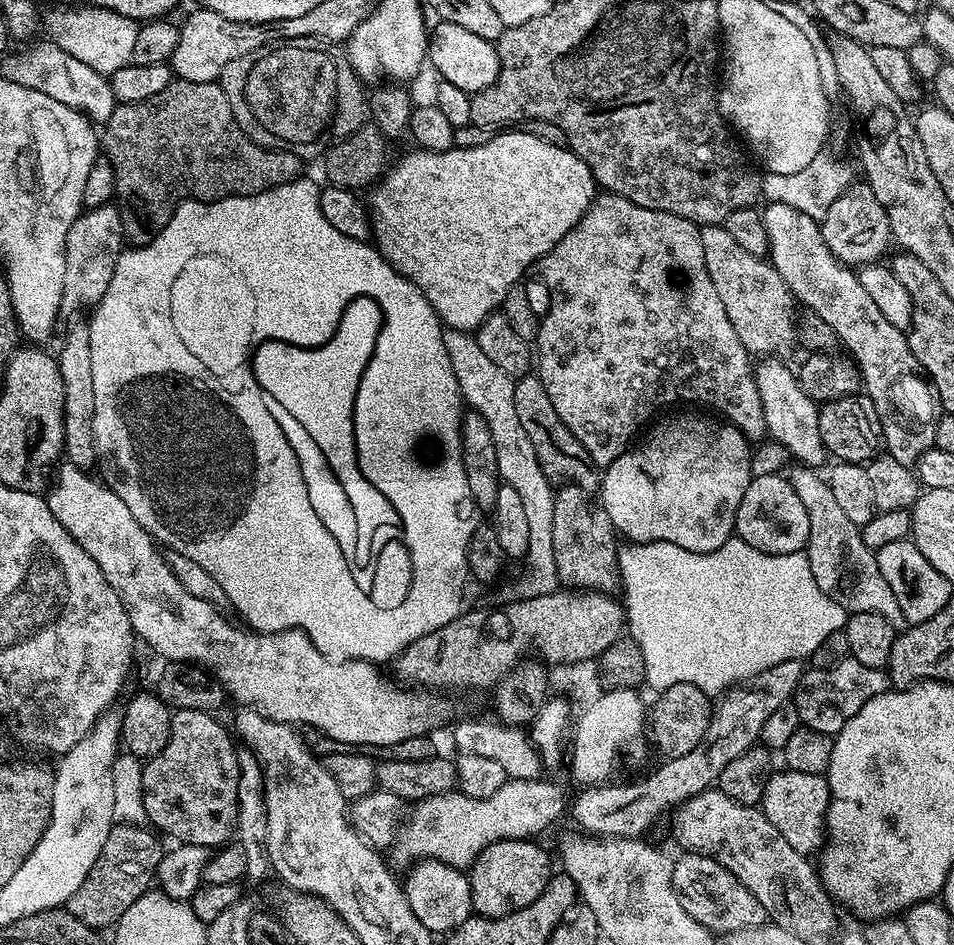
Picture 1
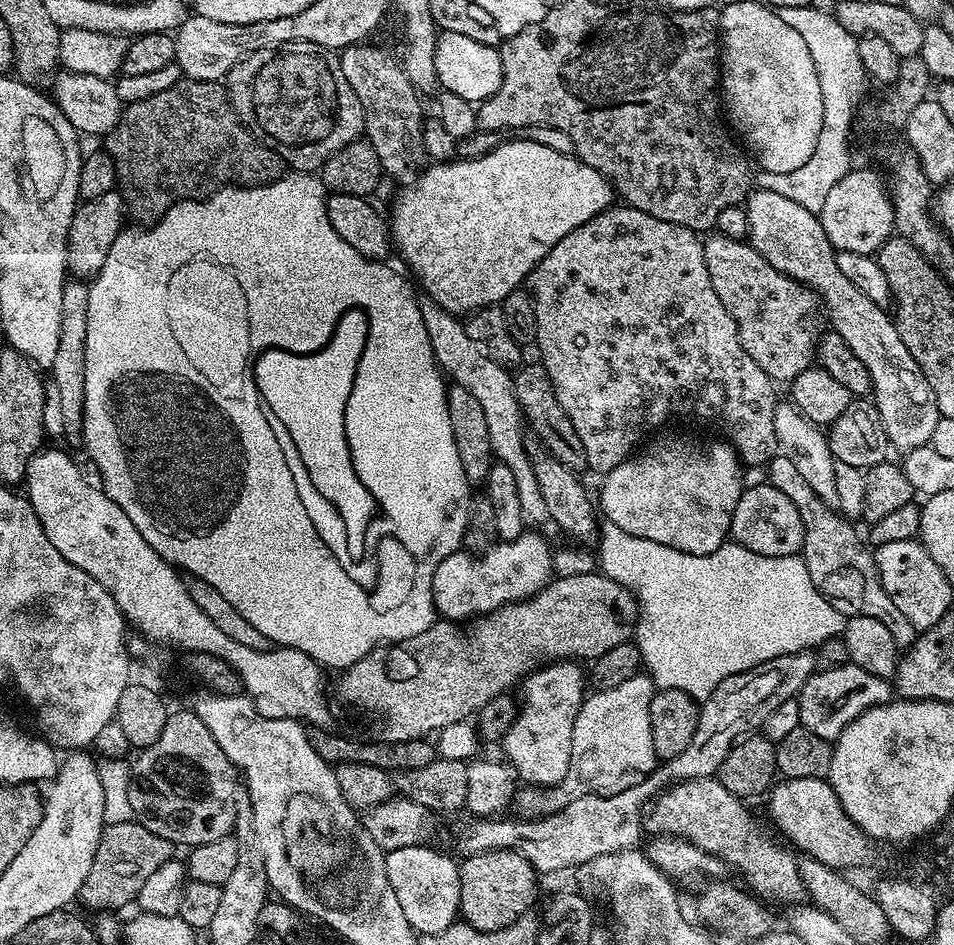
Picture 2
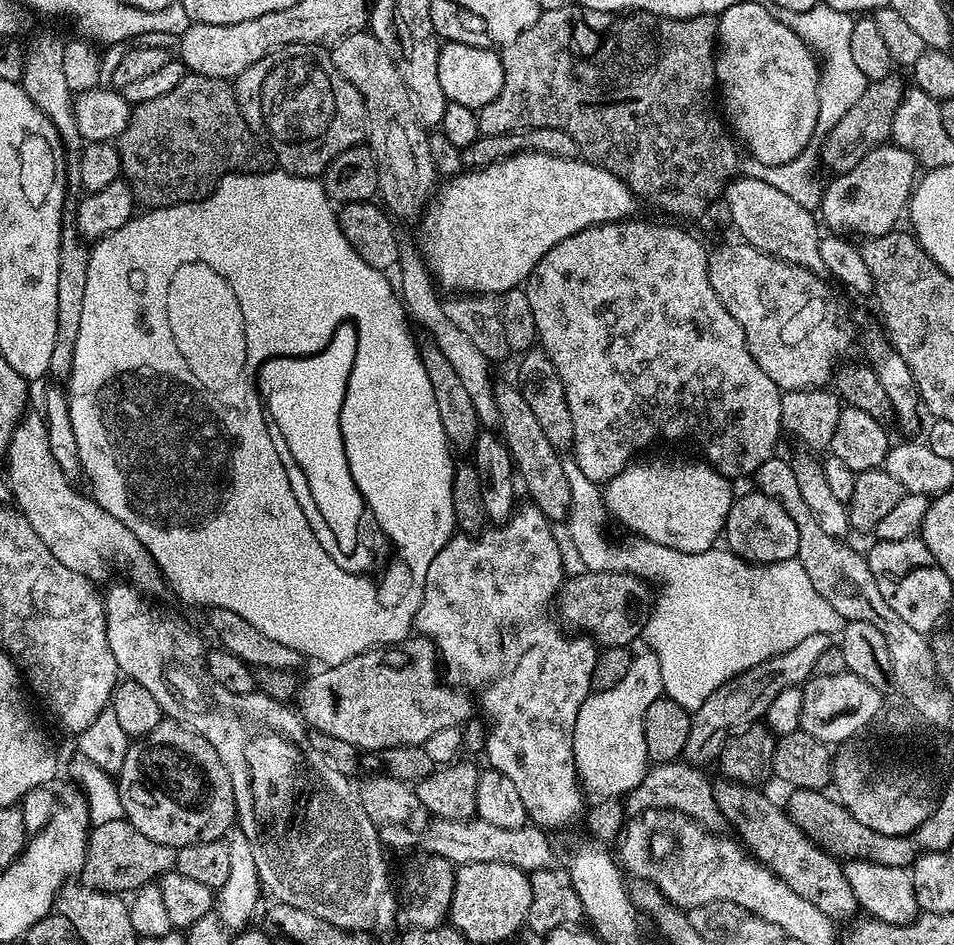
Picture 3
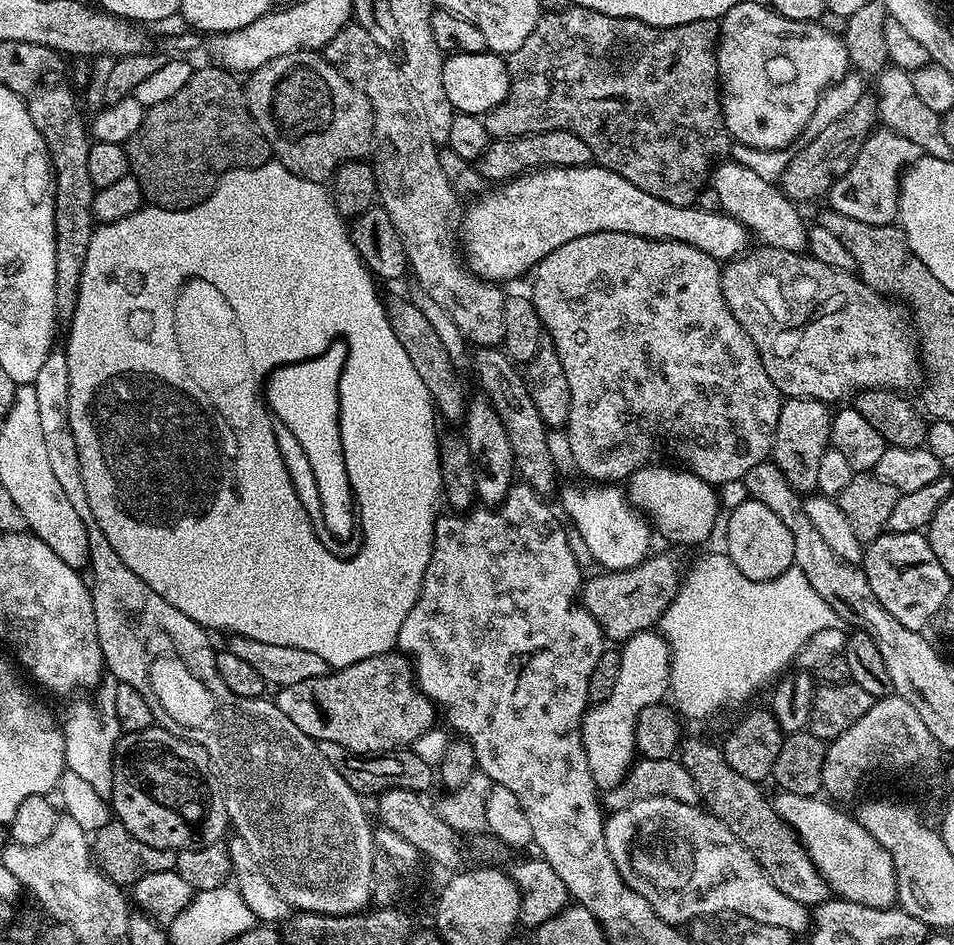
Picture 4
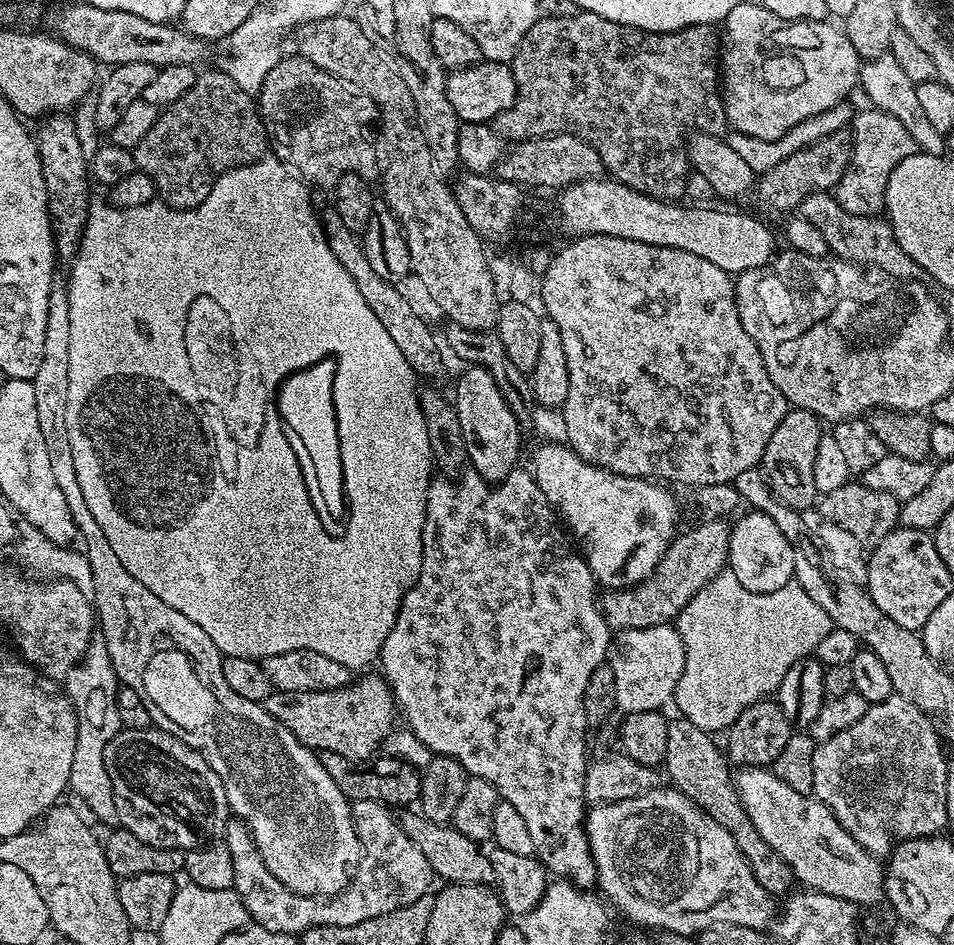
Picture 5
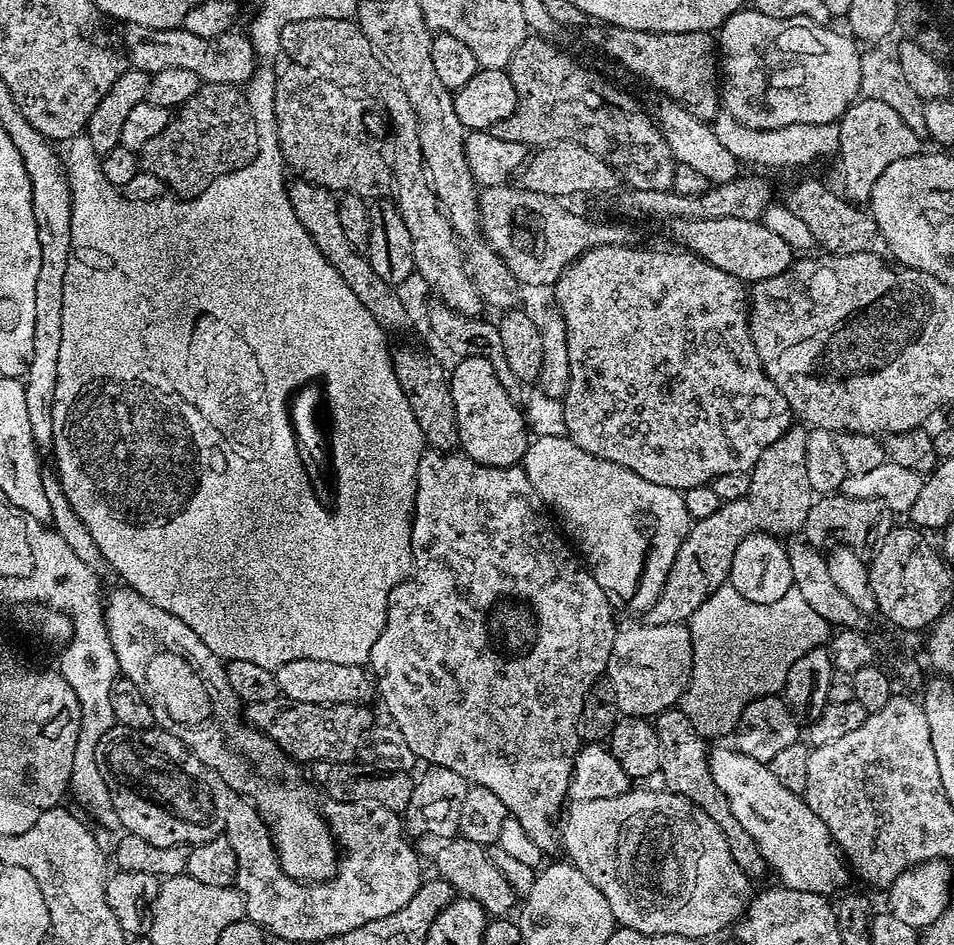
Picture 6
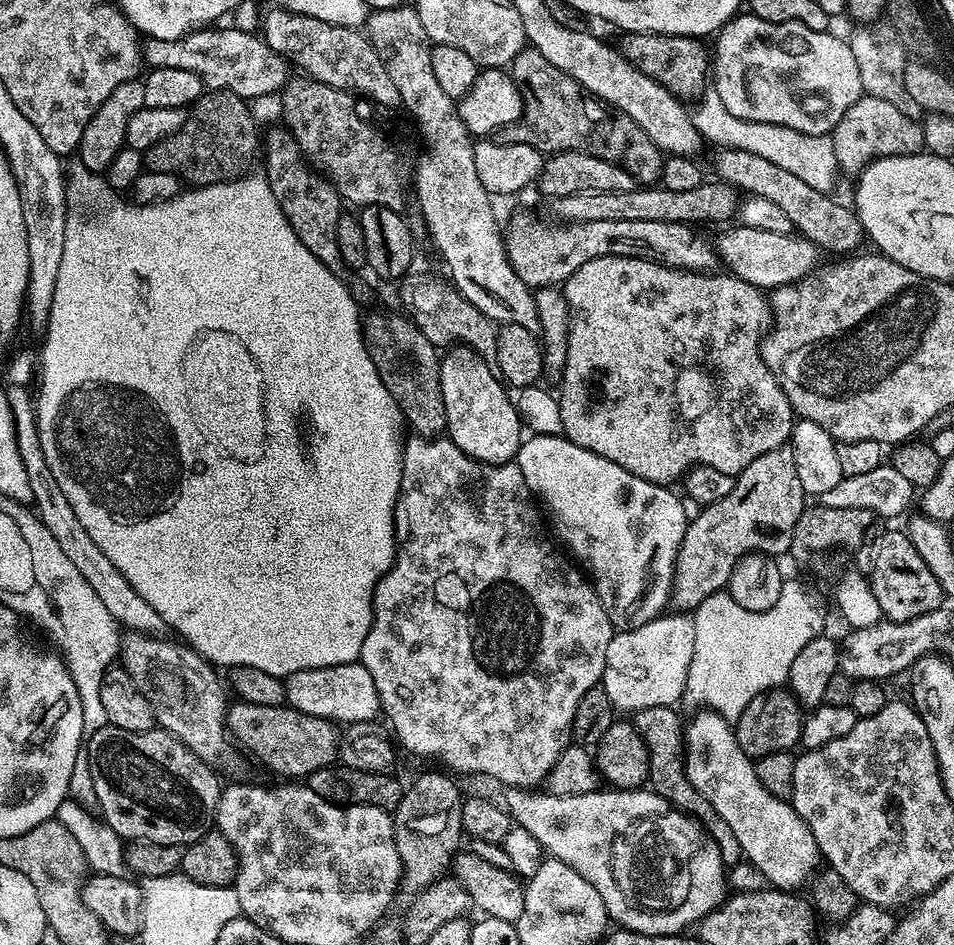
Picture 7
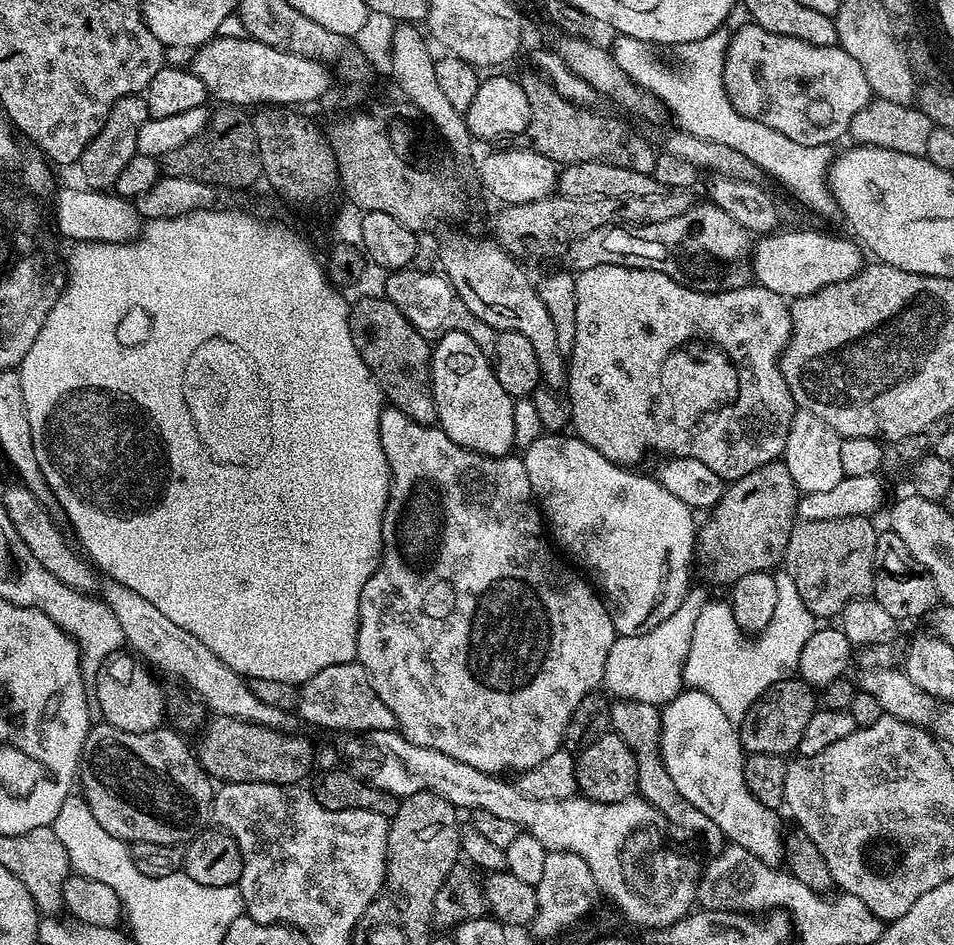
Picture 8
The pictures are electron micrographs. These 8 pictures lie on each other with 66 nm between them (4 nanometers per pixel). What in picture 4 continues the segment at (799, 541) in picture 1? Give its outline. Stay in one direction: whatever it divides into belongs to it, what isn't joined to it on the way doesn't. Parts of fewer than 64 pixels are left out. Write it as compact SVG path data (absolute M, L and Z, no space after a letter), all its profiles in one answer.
M751 498L744 501L728 516L728 548L726 554L754 582L766 582L778 578L796 563L794 558L794 534L786 530L782 518L770 510L770 506L762 506L762 502Z

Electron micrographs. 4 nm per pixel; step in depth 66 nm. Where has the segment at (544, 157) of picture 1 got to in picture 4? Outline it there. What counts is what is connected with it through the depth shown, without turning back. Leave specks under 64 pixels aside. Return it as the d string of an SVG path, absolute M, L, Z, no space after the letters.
M599 166L583 168L538 168L525 172L507 181L503 186L496 186L492 193L473 199L472 205L462 212L462 255L469 268L483 280L505 282L516 280L520 275L531 273L546 254L558 250L574 238L582 238L595 232L625 232L638 234L651 240L677 240L686 242L714 258L717 262L735 260L749 247L750 233L734 218L725 212L711 212L699 206L687 208L662 202L646 190L638 190L634 182L626 182L622 174L614 174Z

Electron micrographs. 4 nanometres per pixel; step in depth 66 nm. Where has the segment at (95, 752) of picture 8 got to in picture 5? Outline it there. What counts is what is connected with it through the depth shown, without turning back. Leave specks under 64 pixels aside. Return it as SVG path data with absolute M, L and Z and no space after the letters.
M155 726L124 728L118 734L114 734L110 742L106 742L104 761L106 774L110 778L114 805L117 806L117 818L126 831L134 834L134 838L142 838L142 842L159 848L191 850L213 843L225 831L230 811L226 790L218 774L210 770L206 758L202 758L200 752L186 746L169 732Z

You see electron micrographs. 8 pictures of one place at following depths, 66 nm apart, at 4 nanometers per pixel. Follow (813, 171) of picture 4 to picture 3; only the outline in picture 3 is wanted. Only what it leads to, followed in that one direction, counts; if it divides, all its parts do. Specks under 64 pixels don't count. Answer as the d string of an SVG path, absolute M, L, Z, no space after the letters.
M890 74L881 80L873 80L862 90L858 102L842 114L842 119L838 121L838 126L830 130L830 134L822 141L822 164L829 168L829 173L839 174L846 170L854 170L870 150L877 148L879 144L889 143L892 135L892 123L894 122L894 110L902 102L906 91L906 84Z

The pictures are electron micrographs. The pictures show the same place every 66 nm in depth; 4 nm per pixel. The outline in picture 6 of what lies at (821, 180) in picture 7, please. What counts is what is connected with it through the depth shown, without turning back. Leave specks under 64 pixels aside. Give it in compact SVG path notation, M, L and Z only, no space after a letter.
M717 115L714 131L718 142L734 154L737 162L744 160L748 164L757 164L760 168L800 168L803 164L812 164L819 156L828 156L840 147L840 126L834 124L795 124L778 130L754 130L750 126L742 126L732 116Z

